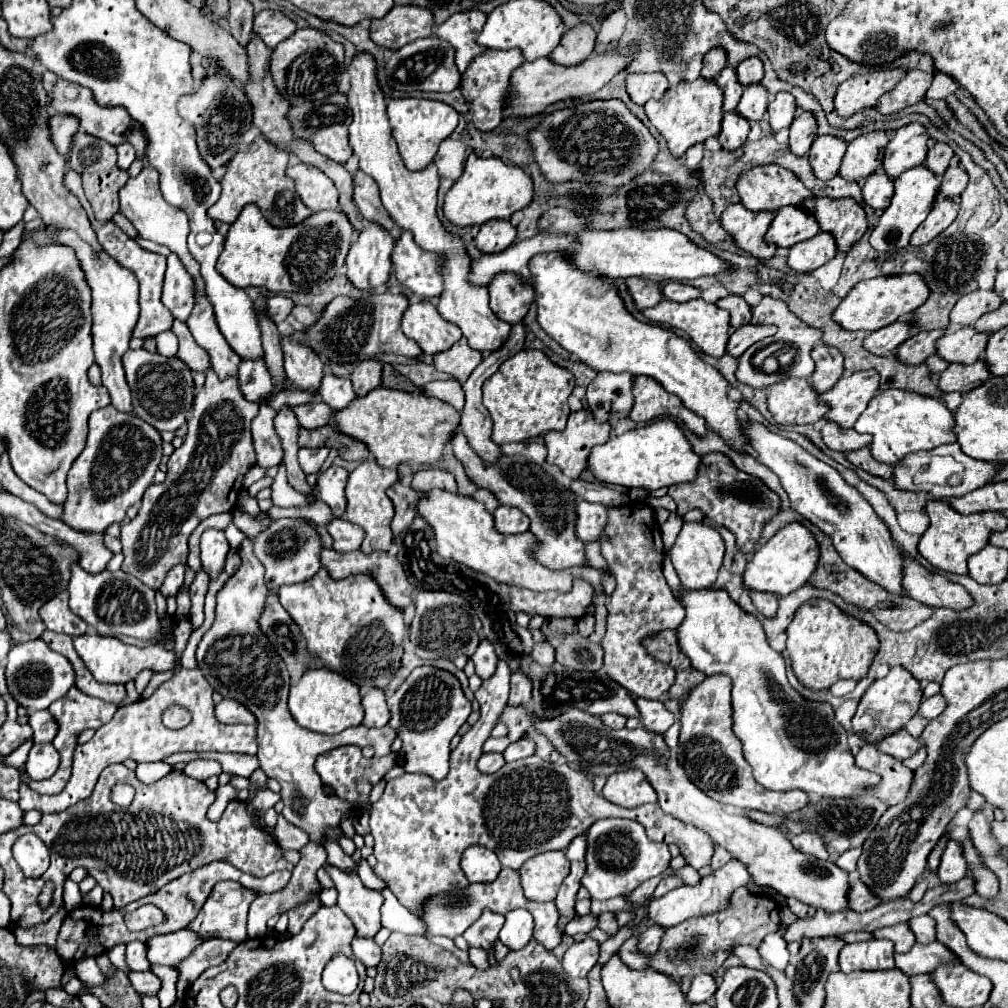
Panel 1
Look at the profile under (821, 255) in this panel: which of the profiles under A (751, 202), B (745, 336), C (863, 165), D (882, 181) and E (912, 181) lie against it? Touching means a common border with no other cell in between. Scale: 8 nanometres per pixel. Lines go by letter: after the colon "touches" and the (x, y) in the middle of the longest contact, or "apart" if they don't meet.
A: apart
B: apart
C: apart
D: apart
E: apart

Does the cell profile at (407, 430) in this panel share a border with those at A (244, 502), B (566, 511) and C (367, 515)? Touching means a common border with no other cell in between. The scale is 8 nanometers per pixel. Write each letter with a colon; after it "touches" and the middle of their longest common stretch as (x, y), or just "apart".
A: apart
B: touches (450, 437)
C: touches (381, 465)

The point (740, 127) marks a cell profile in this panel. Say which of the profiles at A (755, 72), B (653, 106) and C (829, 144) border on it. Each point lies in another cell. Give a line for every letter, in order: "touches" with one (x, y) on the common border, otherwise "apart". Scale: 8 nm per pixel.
A: apart
B: touches (721, 124)
C: apart

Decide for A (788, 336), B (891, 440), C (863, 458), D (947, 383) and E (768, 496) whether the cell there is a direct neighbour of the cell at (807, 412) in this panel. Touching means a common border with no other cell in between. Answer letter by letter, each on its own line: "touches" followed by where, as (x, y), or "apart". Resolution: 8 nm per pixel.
A: touches (785, 379)
B: apart
C: apart
D: apart
E: apart

